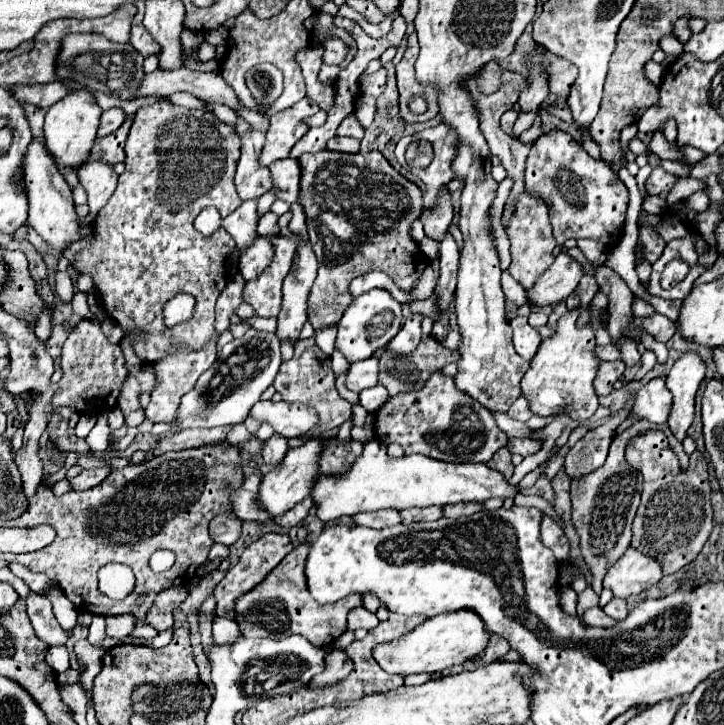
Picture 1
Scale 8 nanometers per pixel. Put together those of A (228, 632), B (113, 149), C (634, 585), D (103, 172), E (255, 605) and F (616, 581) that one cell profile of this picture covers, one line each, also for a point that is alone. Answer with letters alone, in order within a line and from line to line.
A
B
C F
D
E

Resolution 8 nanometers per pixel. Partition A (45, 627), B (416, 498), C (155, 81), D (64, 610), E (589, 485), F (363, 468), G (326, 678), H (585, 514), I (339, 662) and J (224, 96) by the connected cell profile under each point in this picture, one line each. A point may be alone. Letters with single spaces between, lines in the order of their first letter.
A
B F
C J
D
E H
G I

